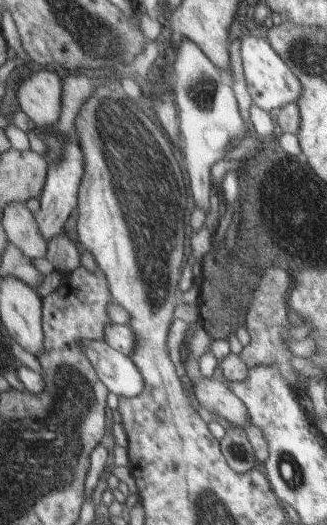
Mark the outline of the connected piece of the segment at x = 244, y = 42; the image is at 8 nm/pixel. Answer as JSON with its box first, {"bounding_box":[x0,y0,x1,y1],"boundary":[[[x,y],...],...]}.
{"bounding_box":[237,30,301,113],"boundary":[[[247,30],[242,36],[237,37],[237,40],[239,41],[243,79],[245,79],[246,91],[252,103],[268,113],[295,104],[301,93],[301,84],[288,64],[277,57],[278,52],[271,49],[263,37],[253,37]]]}

